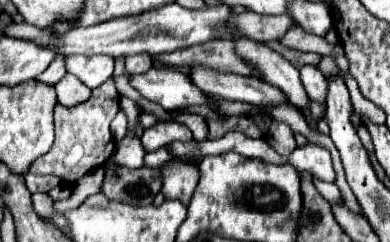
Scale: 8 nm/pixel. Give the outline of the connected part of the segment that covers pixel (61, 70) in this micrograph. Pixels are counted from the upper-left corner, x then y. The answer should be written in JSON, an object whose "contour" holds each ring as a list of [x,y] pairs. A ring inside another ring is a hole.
{"contour":[[[57,55],[57,59],[53,59],[53,63],[51,63],[51,65],[45,69],[45,73],[39,75],[37,79],[43,79],[43,81],[47,81],[47,83],[51,81],[51,83],[55,85],[55,83],[65,75],[65,71],[67,71],[67,69],[65,69],[65,55]]]}

